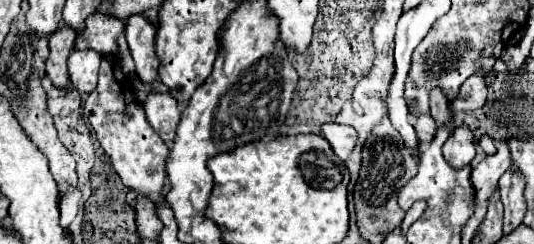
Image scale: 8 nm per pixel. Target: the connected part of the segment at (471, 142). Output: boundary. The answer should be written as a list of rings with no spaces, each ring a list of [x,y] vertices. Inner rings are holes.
[[[457,127],[443,145],[443,157],[451,167],[465,167],[475,157],[475,137],[469,127]]]

